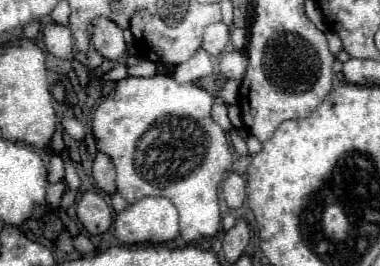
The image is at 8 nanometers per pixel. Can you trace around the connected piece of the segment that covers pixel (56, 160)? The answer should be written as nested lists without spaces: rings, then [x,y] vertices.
[[[53,153],[48,165],[48,182],[51,184],[59,182],[64,177],[65,169],[63,160],[59,153]]]

